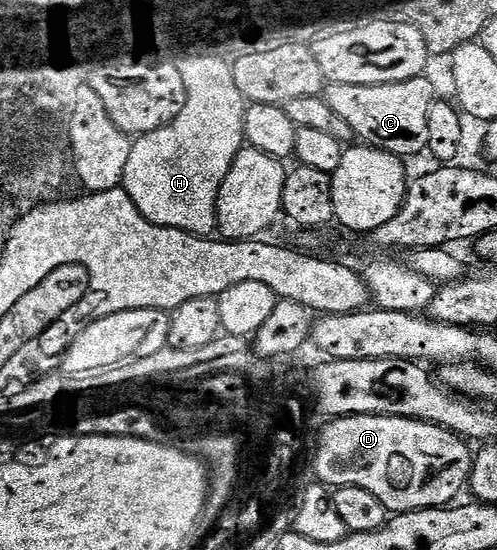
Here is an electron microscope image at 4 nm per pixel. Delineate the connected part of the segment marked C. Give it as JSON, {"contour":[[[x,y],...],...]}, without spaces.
{"contour":[[[420,76],[393,84],[337,84],[330,83],[321,96],[349,128],[360,143],[375,146],[398,158],[410,160],[414,154],[424,153],[429,144],[429,108],[437,100],[435,86]]]}

